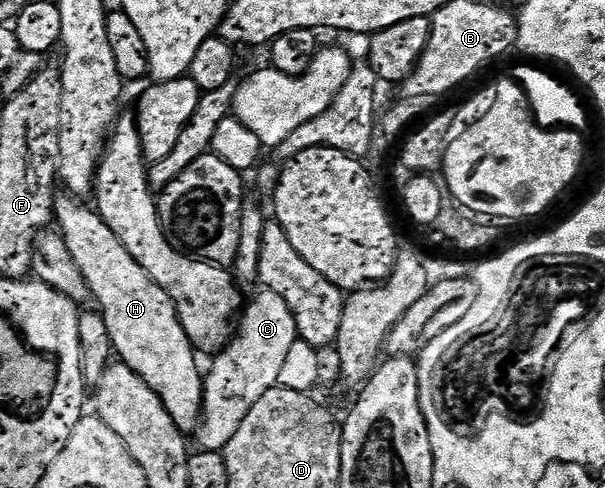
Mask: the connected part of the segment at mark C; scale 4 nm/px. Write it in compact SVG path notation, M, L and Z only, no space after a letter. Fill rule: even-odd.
M262 289L249 305L250 302L241 314L236 336L211 360L214 362L210 365L210 373L208 369L204 377L202 420L198 423L196 438L197 448L208 453L225 450L228 439L236 435L248 411L252 411L266 392L276 388L288 351L292 343L300 339L296 319L280 295L271 289Z

